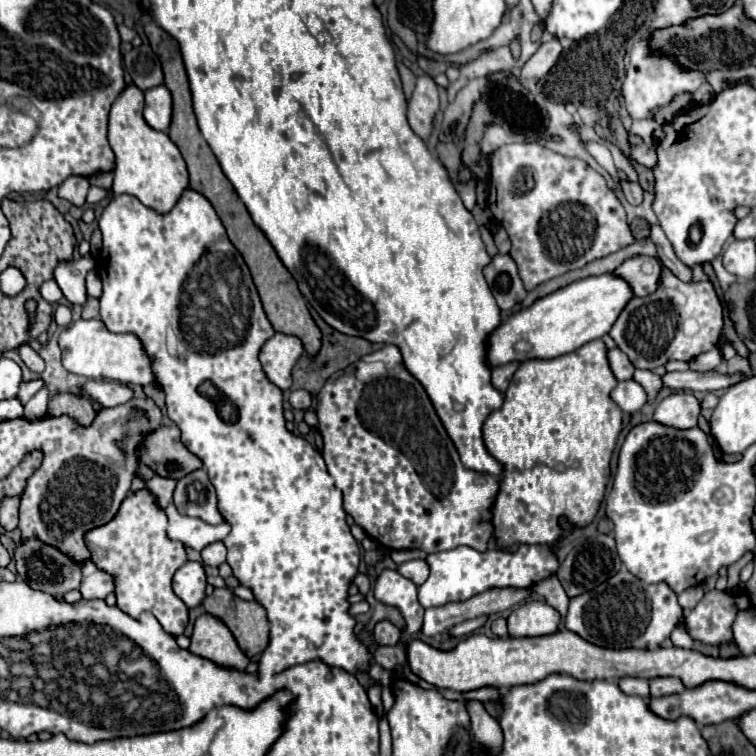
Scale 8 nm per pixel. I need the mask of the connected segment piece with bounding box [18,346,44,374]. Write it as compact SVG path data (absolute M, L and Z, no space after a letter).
M20 346L18 348L18 354L20 354L20 358L22 358L22 362L32 370L32 372L42 372L44 370L44 362L42 362L42 358L30 348L30 346Z

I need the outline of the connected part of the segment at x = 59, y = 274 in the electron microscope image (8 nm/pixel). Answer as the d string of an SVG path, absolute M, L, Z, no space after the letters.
M80 258L80 260L72 260L72 262L62 262L56 268L54 280L58 282L64 298L70 304L80 304L84 306L88 300L86 294L86 274L94 268L94 260L88 258Z

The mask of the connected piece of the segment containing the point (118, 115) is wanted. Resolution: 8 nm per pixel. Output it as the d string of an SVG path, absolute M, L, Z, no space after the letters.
M128 86L112 104L108 124L108 140L116 154L112 192L136 196L144 206L156 210L158 214L166 214L188 188L188 170L178 146L170 140L170 136L166 132L152 130L144 122L142 108L144 96L142 90L136 90L136 86Z

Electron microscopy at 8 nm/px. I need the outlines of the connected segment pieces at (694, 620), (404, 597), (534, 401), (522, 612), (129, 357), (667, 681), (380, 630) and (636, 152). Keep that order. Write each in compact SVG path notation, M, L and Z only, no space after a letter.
M710 590L684 618L684 624L694 640L718 646L732 640L732 622L736 618L736 610L746 608L750 608L746 592L740 592L740 596L732 596L728 592Z
M384 568L382 574L376 580L374 596L382 604L394 606L402 612L406 618L406 632L414 632L418 626L418 632L422 630L424 622L424 608L418 602L418 588L412 580L400 576L396 570Z
M592 340L576 352L552 360L526 360L518 366L504 394L504 404L486 418L482 428L488 452L502 464L500 490L490 506L492 536L498 548L512 544L554 544L564 536L560 518L566 518L574 528L584 528L594 520L604 498L612 452L622 430L622 410L610 398L616 382L602 340Z
M524 602L508 616L508 634L518 636L544 636L556 632L560 626L560 614L546 602Z
M100 318L76 320L60 332L62 364L66 370L92 378L92 380L114 380L120 384L152 384L156 382L152 360L146 354L140 338L136 334L114 334Z
M652 678L650 680L650 696L666 696L684 690L684 684L678 678Z
M380 620L374 626L374 638L380 646L396 646L400 640L400 628L396 628L390 620Z
M652 144L632 146L630 154L632 154L632 158L634 158L638 164L642 164L642 166L646 166L646 168L656 166L656 150L654 150L654 146L652 146Z

